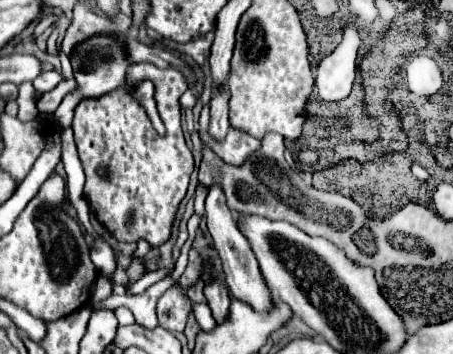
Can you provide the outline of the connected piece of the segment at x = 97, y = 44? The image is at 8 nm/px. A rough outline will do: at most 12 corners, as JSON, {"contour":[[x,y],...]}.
{"contour":[[91,37],[71,53],[77,89],[55,111],[71,127],[79,101],[121,87],[121,39]]}

